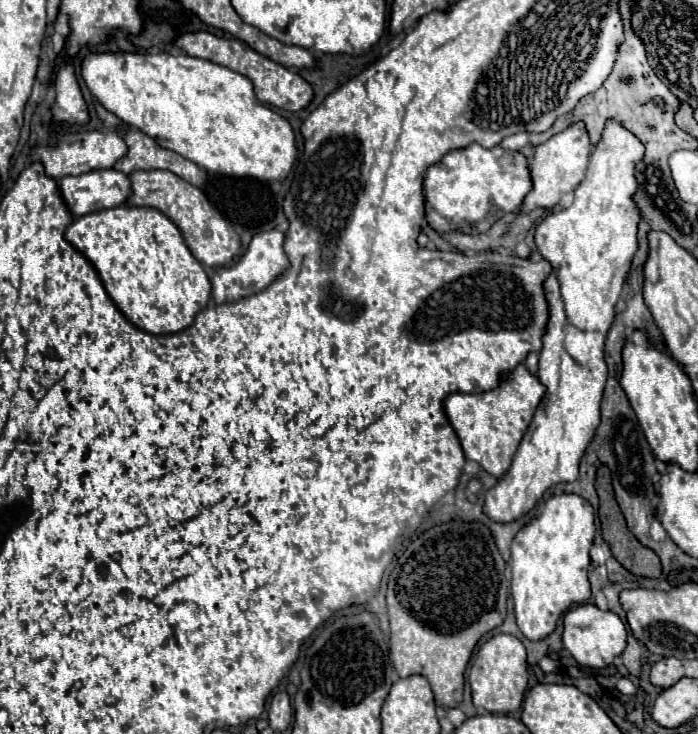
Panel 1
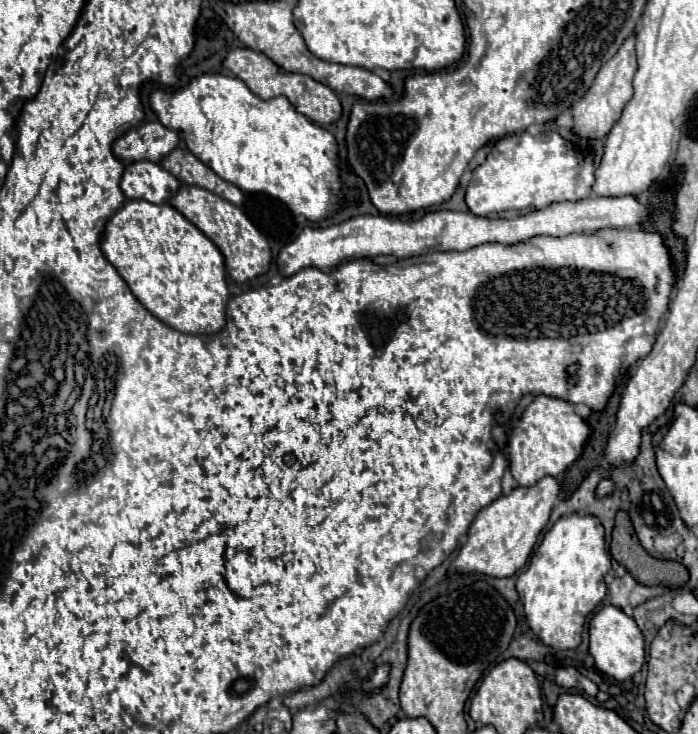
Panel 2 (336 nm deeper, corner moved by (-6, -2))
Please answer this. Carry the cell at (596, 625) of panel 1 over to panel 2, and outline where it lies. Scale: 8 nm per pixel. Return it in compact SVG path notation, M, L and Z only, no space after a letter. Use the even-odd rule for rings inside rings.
M602 606L590 620L588 624L588 634L590 634L590 656L594 658L594 664L600 672L604 672L610 678L616 680L626 680L634 676L642 664L644 664L644 636L640 628L636 626L634 618L626 616L620 608L616 606Z

